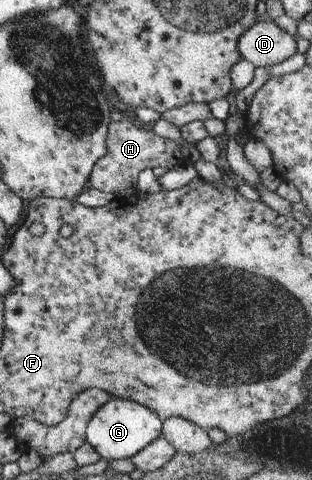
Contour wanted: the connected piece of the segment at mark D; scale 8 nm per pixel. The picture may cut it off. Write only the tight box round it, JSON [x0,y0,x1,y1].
[236,22,296,66]

